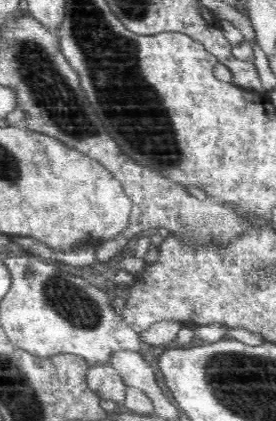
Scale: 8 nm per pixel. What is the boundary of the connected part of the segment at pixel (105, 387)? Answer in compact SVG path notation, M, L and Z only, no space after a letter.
M110 362L89 363L86 371L89 388L100 396L100 399L110 400L122 405L125 401L125 383Z

